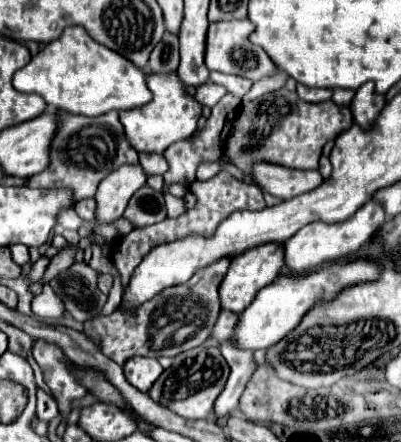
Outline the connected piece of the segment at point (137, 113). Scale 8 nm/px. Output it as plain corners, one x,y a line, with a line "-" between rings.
148,73
148,87
154,93
154,99
142,107
120,111
120,123
124,125
124,135
132,149
138,153
164,153
172,143
192,137
202,109
200,103
186,93
186,87
176,73
170,73
170,77

